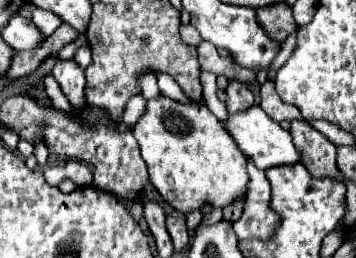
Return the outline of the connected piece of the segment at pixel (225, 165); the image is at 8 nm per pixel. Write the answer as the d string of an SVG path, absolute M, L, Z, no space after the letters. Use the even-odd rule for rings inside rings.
M167 96L149 100L147 112L135 124L133 134L139 142L141 156L147 162L153 186L163 196L163 200L171 204L175 210L187 214L193 210L203 210L205 204L209 204L211 208L225 208L235 200L247 196L247 160L245 156L241 156L237 144L233 144L233 138L229 136L229 132L225 132L223 124L209 112L205 104L179 104L175 100L169 100Z

